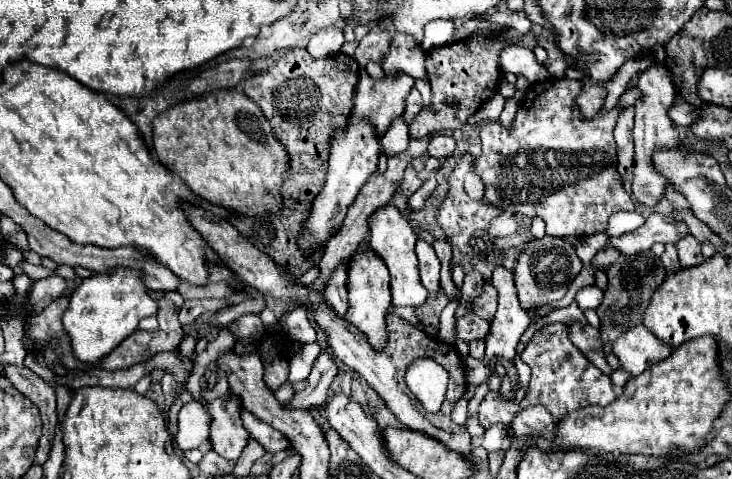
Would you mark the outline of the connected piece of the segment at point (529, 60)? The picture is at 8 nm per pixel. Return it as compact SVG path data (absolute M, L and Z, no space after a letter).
M506 46L500 52L500 68L504 72L524 76L530 84L550 78L548 68L536 60L536 56L534 56L534 52L530 48Z

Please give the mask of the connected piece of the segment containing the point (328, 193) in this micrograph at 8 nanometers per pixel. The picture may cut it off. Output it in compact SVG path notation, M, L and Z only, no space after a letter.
M348 122L346 132L336 132L332 146L330 146L330 160L328 160L328 176L322 192L316 196L312 204L310 218L306 220L306 232L300 240L300 246L304 250L312 250L318 244L322 244L334 226L340 226L348 206L354 202L360 188L368 182L368 178L378 168L378 152L380 152L380 140L374 134L374 128L368 122Z

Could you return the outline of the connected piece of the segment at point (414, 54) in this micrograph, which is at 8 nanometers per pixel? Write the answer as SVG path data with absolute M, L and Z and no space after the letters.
M396 32L392 38L390 54L384 58L384 72L390 76L392 72L402 72L414 80L428 80L424 66L424 52L412 40L412 36L404 36Z

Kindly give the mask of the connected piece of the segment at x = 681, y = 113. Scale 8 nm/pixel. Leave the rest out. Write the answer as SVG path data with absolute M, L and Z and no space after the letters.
M676 98L676 102L668 110L668 118L678 126L690 126L696 120L696 108L690 104L684 104L680 98Z

